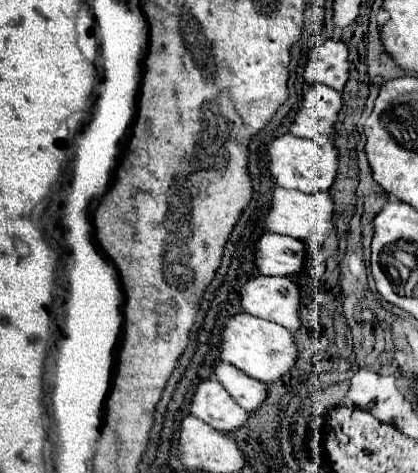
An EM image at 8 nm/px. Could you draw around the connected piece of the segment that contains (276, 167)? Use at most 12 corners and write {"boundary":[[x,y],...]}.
{"boundary":[[290,133],[268,147],[268,173],[278,187],[328,191],[336,149],[322,135]]}

